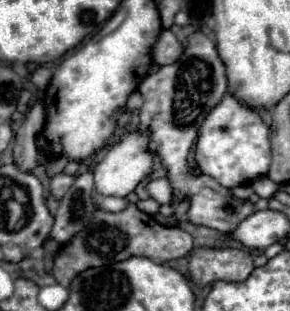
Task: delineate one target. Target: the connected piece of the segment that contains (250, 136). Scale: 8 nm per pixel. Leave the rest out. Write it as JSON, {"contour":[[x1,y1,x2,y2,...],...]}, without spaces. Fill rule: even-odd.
{"contour":[[224,95,222,101,206,115,196,149,194,149,194,159,198,169,214,177,222,187,238,187,246,185,252,179,266,175,270,167,270,129,258,115,258,111,248,109,240,105,232,95]]}

